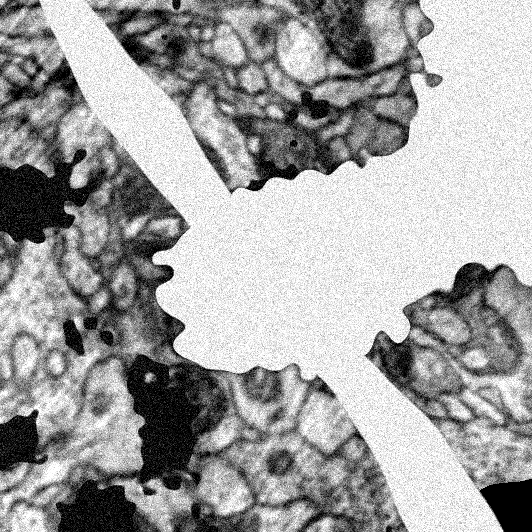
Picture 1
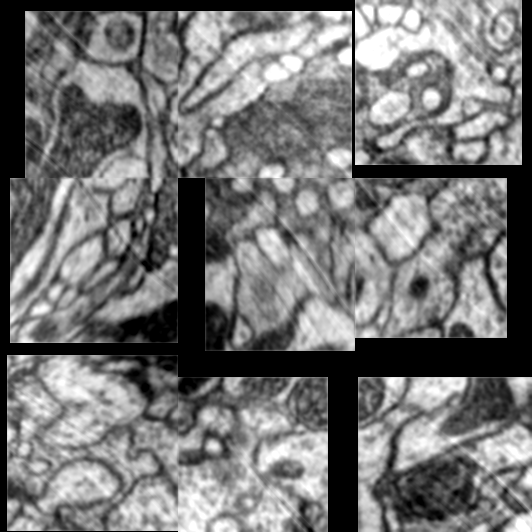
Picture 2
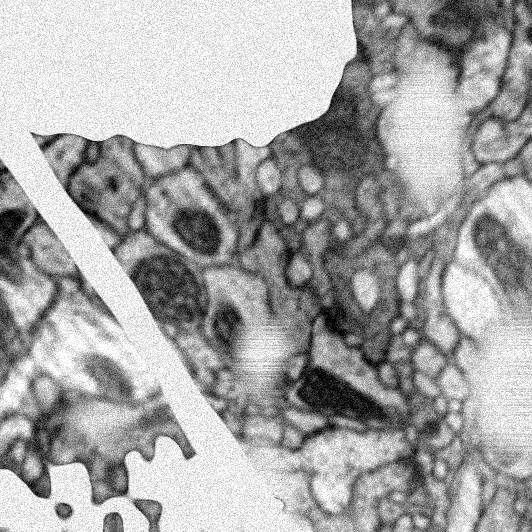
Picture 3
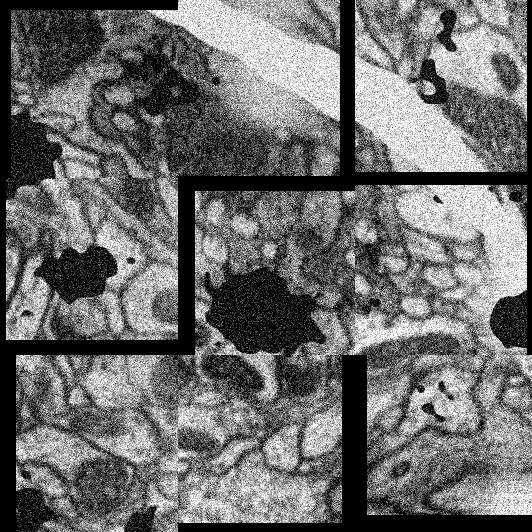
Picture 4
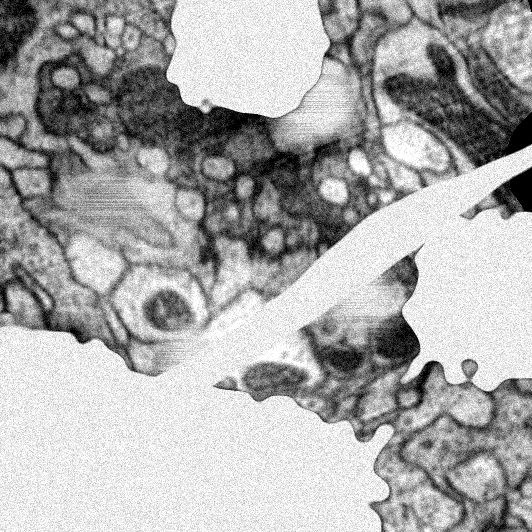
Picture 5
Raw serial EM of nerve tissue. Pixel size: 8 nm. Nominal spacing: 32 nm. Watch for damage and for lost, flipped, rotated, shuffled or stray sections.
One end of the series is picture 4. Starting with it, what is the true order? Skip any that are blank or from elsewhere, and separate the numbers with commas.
4, 5, 3, 2, 1

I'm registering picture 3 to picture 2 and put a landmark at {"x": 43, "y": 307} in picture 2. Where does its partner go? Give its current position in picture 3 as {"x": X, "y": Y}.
{"x": 451, "y": 417}

